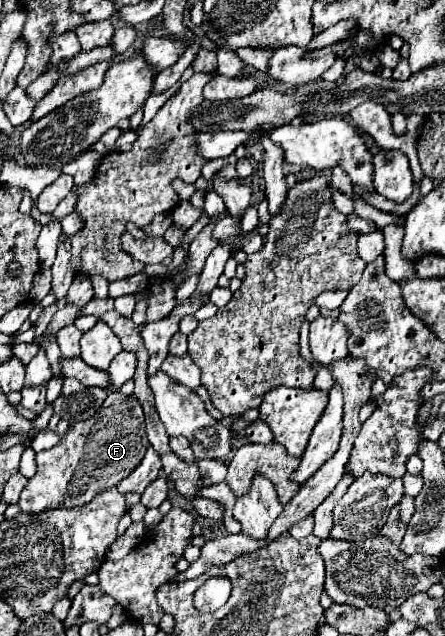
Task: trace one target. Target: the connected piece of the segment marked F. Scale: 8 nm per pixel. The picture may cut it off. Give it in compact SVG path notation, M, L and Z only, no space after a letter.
M109 392L95 416L73 424L59 444L37 454L37 474L25 484L17 504L23 512L85 506L97 494L129 476L141 464L147 446L145 414L139 400L121 392Z

